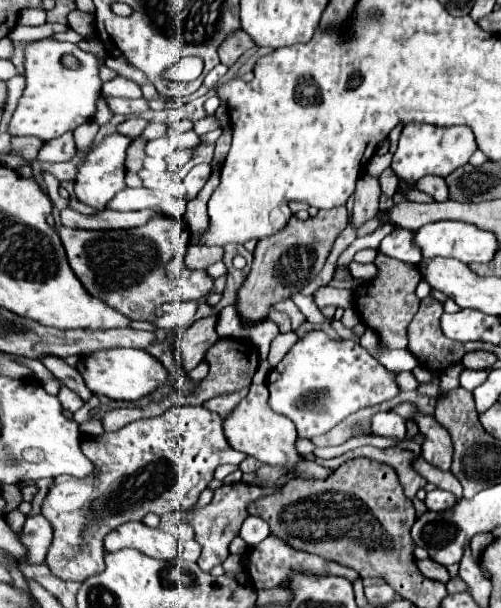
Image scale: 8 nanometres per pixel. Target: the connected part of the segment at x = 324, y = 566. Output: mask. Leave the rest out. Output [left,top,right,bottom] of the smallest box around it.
[245,535,359,589]

